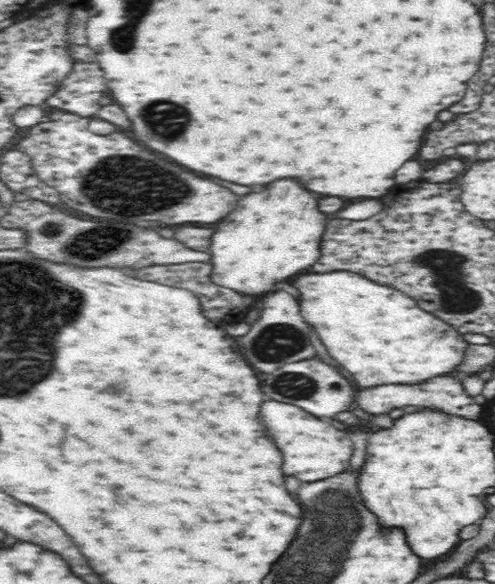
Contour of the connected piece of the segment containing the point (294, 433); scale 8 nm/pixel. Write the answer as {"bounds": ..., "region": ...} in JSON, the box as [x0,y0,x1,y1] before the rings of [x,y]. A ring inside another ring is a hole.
{"bounds":[261,400,353,482],"region":[[[275,400],[265,402],[261,406],[261,420],[263,420],[263,426],[265,426],[267,434],[271,438],[275,438],[277,448],[283,452],[283,472],[287,476],[295,476],[301,482],[315,482],[315,480],[335,476],[349,466],[353,444],[351,444],[351,440],[347,438],[345,432],[339,432],[329,422],[317,420],[317,416],[305,416],[305,412],[301,412],[301,408],[293,408],[291,404],[277,404]]]}

